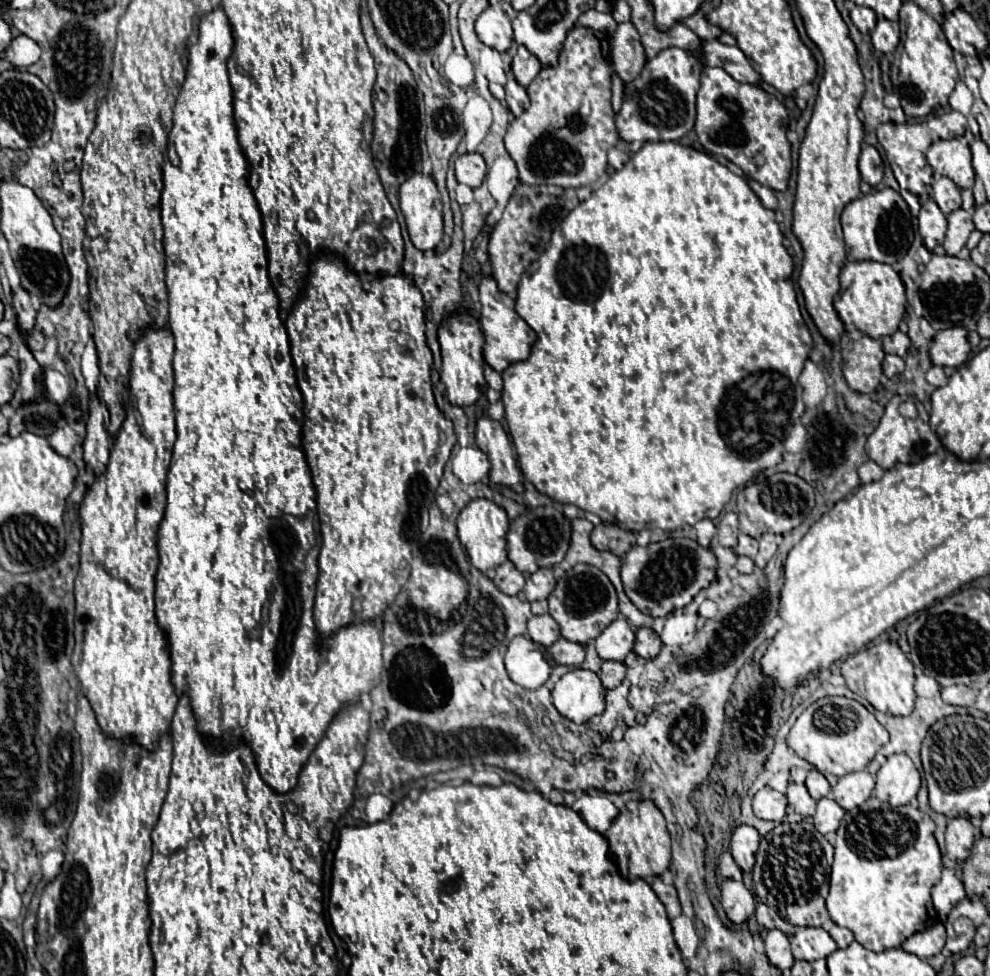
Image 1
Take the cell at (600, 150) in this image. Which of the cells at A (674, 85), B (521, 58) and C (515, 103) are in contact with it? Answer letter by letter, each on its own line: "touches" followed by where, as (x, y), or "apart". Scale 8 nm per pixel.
A: touches (614, 126)
B: touches (535, 76)
C: touches (529, 102)

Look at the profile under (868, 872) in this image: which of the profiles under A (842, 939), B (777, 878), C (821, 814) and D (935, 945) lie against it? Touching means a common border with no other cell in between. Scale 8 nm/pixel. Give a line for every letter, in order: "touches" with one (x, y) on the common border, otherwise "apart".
A: touches (845, 927)
B: touches (825, 899)
C: touches (839, 824)
D: touches (919, 931)

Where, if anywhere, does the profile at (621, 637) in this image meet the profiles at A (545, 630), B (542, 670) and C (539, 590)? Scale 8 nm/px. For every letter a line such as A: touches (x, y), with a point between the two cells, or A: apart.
A: apart
B: apart
C: apart

